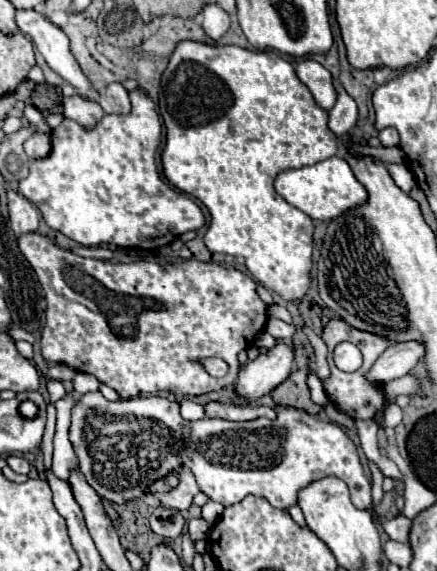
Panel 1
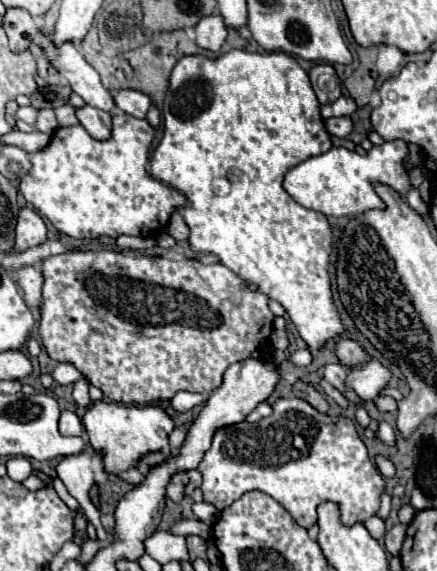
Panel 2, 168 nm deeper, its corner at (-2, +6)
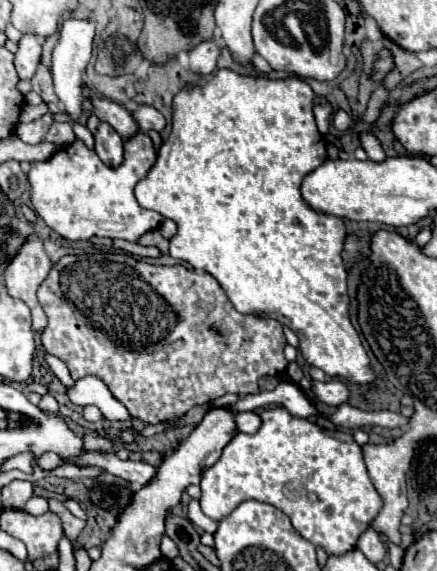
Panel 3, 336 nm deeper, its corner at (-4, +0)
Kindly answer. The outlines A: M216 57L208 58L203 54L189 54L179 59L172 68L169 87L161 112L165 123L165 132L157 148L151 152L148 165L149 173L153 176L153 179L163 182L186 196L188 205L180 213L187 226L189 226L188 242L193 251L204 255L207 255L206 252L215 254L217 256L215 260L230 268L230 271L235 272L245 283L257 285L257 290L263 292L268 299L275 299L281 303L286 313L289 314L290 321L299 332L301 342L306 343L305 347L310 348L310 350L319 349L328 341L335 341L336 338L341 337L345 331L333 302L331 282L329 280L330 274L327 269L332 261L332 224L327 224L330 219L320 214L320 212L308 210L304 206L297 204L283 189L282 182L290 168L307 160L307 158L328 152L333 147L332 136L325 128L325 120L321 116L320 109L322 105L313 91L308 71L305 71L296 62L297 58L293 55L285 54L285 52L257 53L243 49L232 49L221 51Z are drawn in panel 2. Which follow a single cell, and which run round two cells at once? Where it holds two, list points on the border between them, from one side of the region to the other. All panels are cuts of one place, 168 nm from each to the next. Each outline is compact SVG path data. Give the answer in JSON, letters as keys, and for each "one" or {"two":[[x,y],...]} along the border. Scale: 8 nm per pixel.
{"A":"one"}

